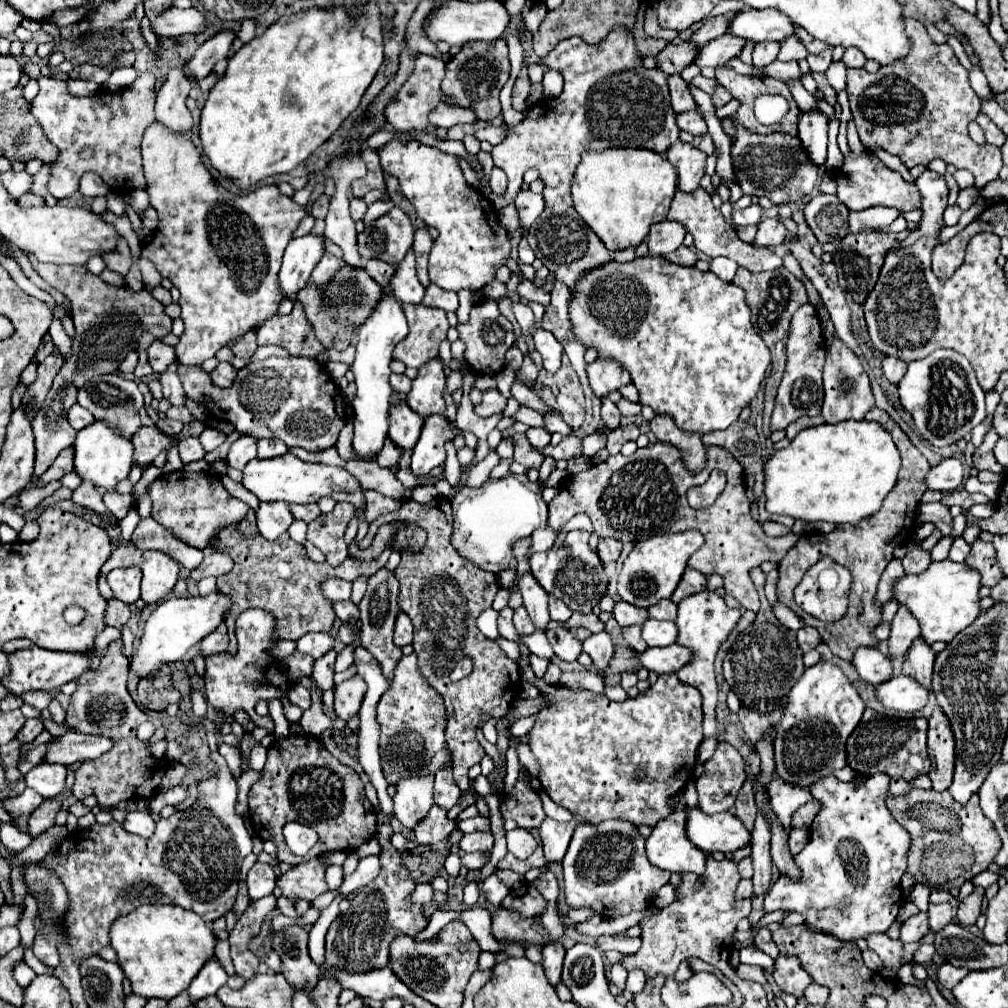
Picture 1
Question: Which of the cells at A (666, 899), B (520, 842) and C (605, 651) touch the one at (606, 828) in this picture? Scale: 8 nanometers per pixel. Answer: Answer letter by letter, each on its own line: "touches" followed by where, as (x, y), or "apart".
A: touches (657, 892)
B: apart
C: apart

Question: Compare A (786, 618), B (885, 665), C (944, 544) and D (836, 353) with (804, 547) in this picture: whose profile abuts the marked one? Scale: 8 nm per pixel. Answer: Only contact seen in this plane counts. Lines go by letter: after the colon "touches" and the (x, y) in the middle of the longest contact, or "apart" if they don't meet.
A: touches (792, 610)
B: touches (861, 647)
C: apart
D: touches (867, 412)

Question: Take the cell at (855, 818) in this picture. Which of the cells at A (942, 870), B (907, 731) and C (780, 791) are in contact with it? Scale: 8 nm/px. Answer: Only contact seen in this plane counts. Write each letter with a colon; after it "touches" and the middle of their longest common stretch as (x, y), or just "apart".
A: touches (903, 828)
B: touches (879, 772)
C: touches (811, 794)

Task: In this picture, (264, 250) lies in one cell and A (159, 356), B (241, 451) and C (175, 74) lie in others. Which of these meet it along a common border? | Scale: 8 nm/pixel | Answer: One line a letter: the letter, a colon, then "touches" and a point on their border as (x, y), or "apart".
A: touches (175, 354)
B: apart
C: touches (170, 128)

